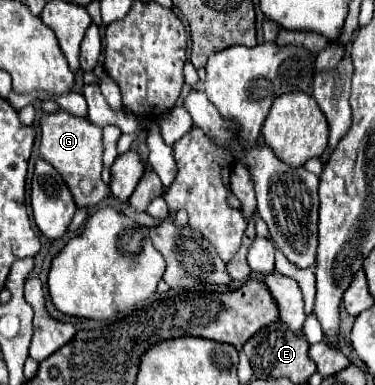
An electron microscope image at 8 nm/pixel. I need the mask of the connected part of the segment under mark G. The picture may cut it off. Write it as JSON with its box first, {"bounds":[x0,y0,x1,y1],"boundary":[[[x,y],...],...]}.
{"bounds":[39,111,111,209],"boundary":[[[65,111],[43,115],[39,151],[41,151],[41,157],[45,161],[49,161],[61,173],[61,177],[65,179],[67,187],[73,193],[77,207],[89,209],[111,195],[109,186],[101,181],[101,169],[103,169],[101,127],[93,125],[89,119],[77,117],[77,115],[65,113]]]}

